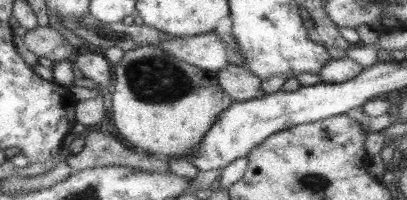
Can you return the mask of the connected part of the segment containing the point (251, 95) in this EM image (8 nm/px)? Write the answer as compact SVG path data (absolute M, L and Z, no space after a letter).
M229 63L217 72L216 78L218 84L224 88L224 92L236 102L245 102L265 95L262 92L262 80L244 65Z

